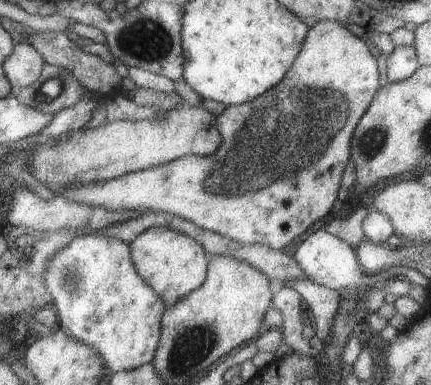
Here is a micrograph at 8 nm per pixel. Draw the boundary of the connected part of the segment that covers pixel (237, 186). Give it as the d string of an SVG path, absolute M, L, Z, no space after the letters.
M337 20L316 21L311 27L307 27L307 33L304 37L304 42L301 44L301 49L297 52L296 58L292 61L284 76L281 76L280 82L276 86L265 90L251 101L237 105L228 105L222 113L215 116L216 126L222 140L218 150L214 154L205 157L198 155L181 156L173 161L152 168L126 173L107 181L101 181L100 183L72 185L60 191L54 191L54 193L65 196L71 201L78 201L79 203L93 207L104 207L113 211L117 211L118 209L140 209L142 212L148 213L167 212L192 221L196 226L237 240L242 244L258 243L273 249L280 249L291 240L300 238L316 220L320 220L322 216L326 216L330 212L330 208L334 206L334 202L337 201L336 192L338 192L338 187L340 186L341 174L350 158L352 133L358 120L366 112L374 93L380 88L377 58L375 55L376 52L364 40L354 36Z

